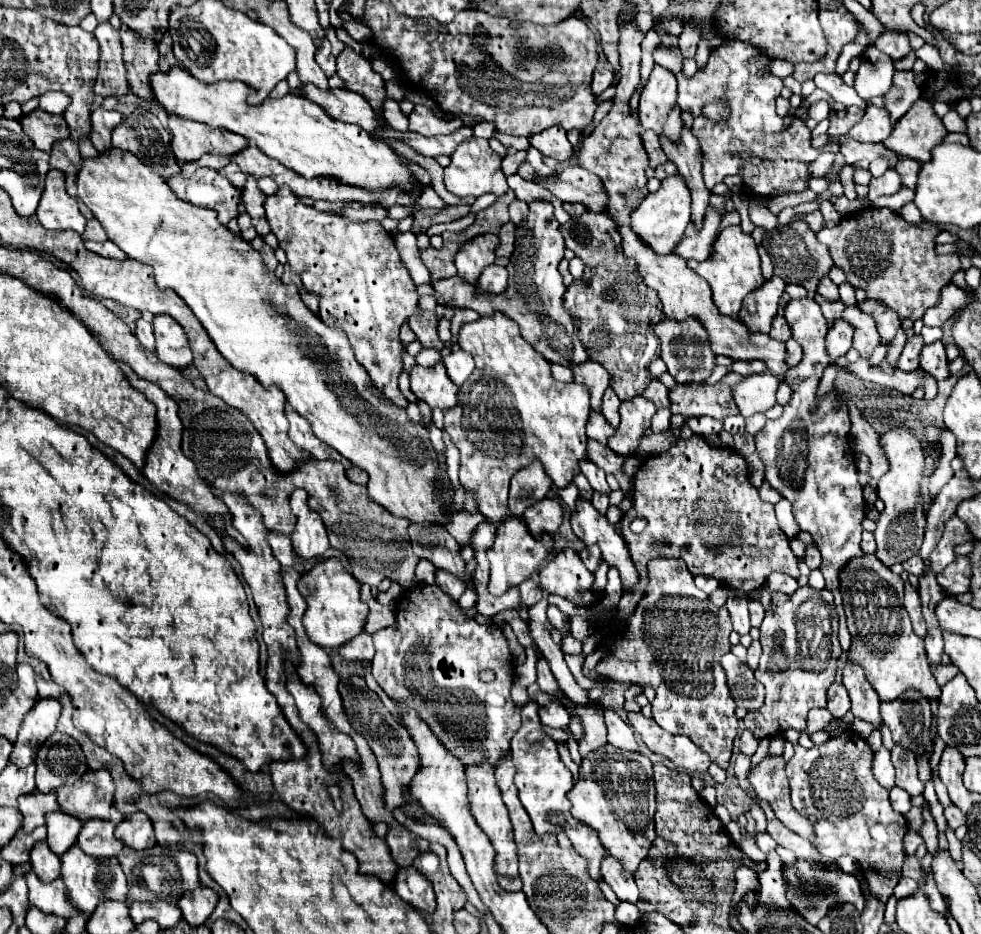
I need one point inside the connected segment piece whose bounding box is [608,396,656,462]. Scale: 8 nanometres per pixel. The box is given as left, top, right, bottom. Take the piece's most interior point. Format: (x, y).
(636, 413)

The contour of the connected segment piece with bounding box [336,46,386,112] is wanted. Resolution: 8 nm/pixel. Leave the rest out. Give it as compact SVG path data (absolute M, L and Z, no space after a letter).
M350 46L338 56L338 72L346 88L352 92L360 92L370 104L374 104L374 110L382 112L382 102L386 100L384 92L384 80L380 74L376 74L370 66L370 62L364 56L358 56Z

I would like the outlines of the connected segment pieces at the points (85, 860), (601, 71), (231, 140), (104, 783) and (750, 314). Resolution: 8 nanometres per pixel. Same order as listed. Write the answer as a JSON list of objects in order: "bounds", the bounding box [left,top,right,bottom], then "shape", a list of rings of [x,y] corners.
[{"bounds":[60,844,128,912],"shape":[[[74,844],[66,854],[60,856],[60,860],[62,860],[62,880],[68,888],[68,898],[78,910],[94,912],[98,902],[104,902],[104,900],[124,902],[126,900],[126,892],[128,892],[126,876],[116,858],[100,858],[100,860],[92,858]]]},{"bounds":[592,68,614,94],"shape":[[[598,68],[598,70],[594,70],[592,92],[594,92],[594,94],[604,92],[604,90],[612,84],[612,78],[614,78],[614,74],[612,74],[612,70],[608,70],[608,68]]]},{"bounds":[170,116,248,162],"shape":[[[170,116],[172,150],[178,162],[196,162],[204,154],[234,156],[242,152],[248,142],[228,130],[214,130],[202,122],[192,122],[180,116]]]},{"bounds":[56,770,114,822],"shape":[[[88,770],[82,778],[78,778],[78,782],[70,784],[70,786],[62,786],[56,790],[56,798],[60,804],[60,810],[86,822],[86,820],[108,820],[110,818],[110,808],[112,808],[112,800],[114,800],[114,782],[110,778],[108,770]]]},{"bounds":[742,276,786,334],"shape":[[[774,276],[764,282],[754,294],[748,294],[742,304],[742,324],[750,326],[750,330],[762,330],[762,334],[770,332],[770,324],[778,314],[778,300],[784,294],[786,282]]]}]

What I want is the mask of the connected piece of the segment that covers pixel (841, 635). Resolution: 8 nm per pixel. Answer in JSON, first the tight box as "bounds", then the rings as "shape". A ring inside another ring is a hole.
{"bounds":[836,605,852,651],"shape":[[[842,605],[837,606],[836,612],[839,617],[839,631],[838,631],[838,638],[840,641],[840,645],[843,651],[848,651],[851,646],[852,637],[848,631],[847,623],[846,623],[846,615]]]}

